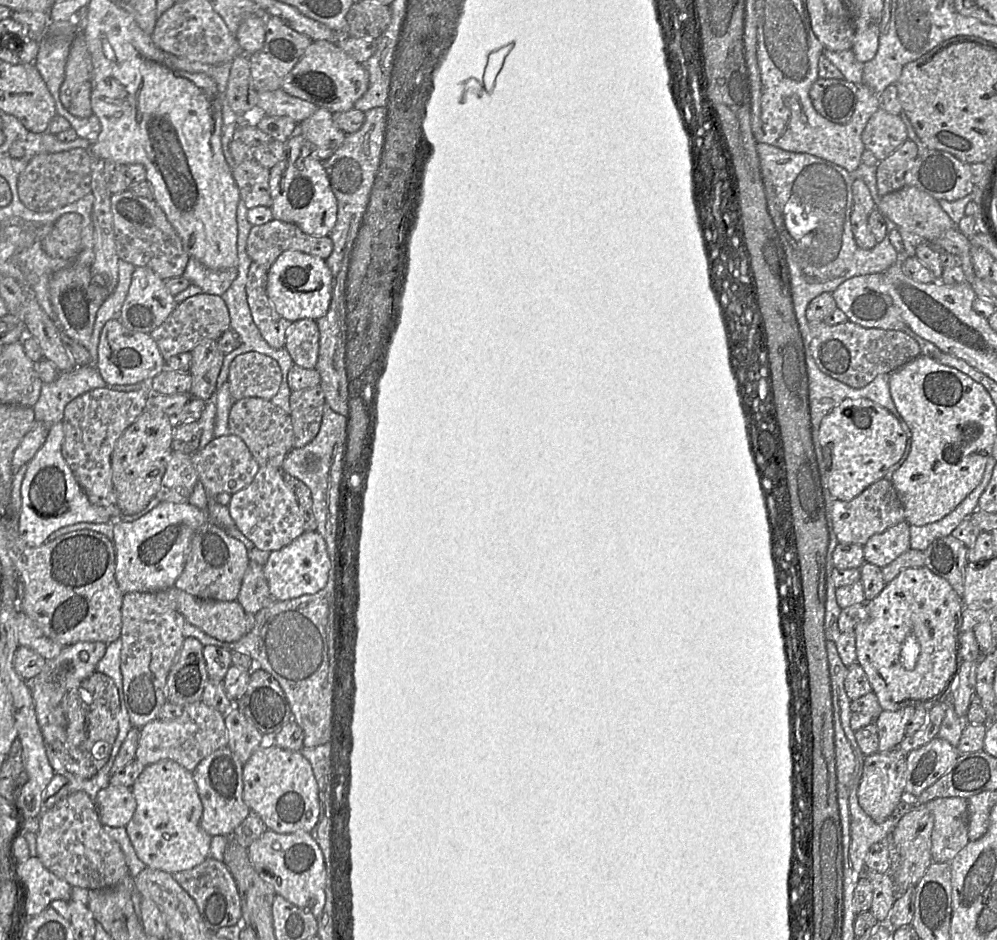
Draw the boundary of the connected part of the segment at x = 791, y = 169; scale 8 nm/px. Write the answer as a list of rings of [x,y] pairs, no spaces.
[[[759,143],[761,174],[765,188],[767,209],[784,246],[790,273],[790,293],[794,312],[802,334],[808,338],[806,310],[809,304],[823,293],[832,293],[846,280],[874,273],[883,273],[899,263],[900,255],[887,236],[872,249],[864,250],[855,241],[851,226],[853,209],[852,184],[854,173],[845,168],[807,153],[796,153]]]

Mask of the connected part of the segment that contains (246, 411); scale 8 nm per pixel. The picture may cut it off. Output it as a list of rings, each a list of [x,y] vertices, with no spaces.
[[[248,397],[233,403],[228,419],[230,434],[240,437],[251,454],[262,467],[281,468],[281,465],[293,449],[293,426],[290,416],[270,400]]]

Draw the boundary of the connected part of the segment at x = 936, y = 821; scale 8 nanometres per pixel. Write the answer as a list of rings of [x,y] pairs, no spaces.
[[[937,798],[925,806],[933,814],[931,855],[935,863],[950,863],[968,843],[968,800]]]

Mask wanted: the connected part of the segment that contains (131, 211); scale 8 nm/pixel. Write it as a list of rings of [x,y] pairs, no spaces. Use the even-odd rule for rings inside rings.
[[[129,189],[113,194],[111,211],[116,250],[120,260],[153,270],[163,280],[183,275],[190,256],[164,211],[153,199],[134,194]]]

